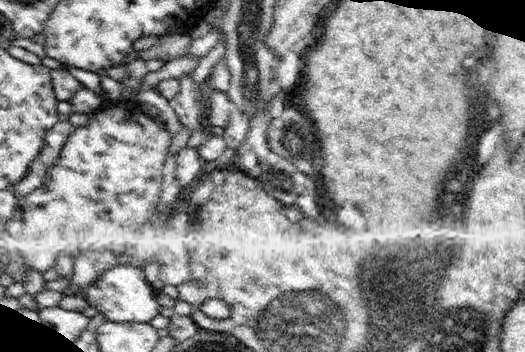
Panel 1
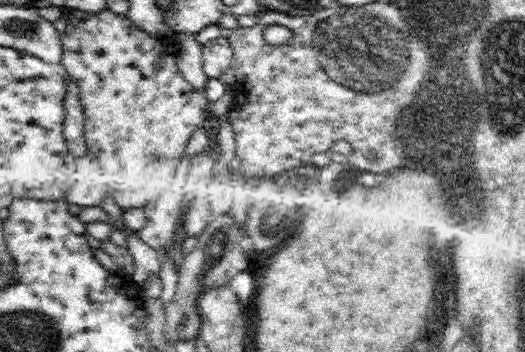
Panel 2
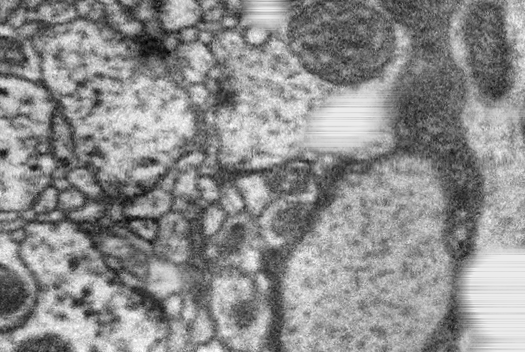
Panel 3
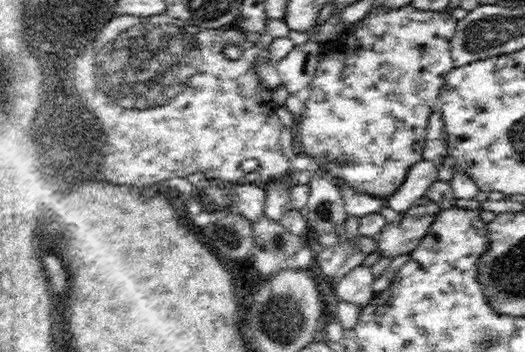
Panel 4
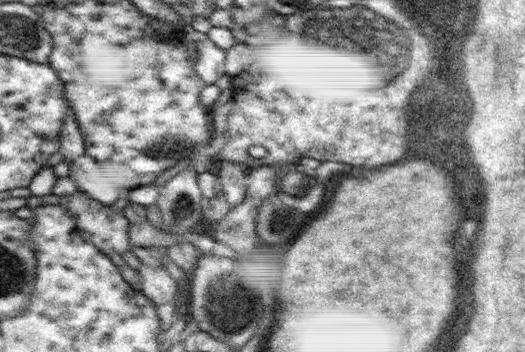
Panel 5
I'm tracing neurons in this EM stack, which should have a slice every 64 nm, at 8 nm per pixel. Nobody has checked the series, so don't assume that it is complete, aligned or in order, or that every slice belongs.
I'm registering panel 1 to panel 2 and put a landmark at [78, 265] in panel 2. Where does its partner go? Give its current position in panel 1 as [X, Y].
[132, 24]

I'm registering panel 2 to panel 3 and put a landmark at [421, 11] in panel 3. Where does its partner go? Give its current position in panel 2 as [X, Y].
[444, 27]

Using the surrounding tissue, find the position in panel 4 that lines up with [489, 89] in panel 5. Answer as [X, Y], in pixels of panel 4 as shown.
[14, 113]

